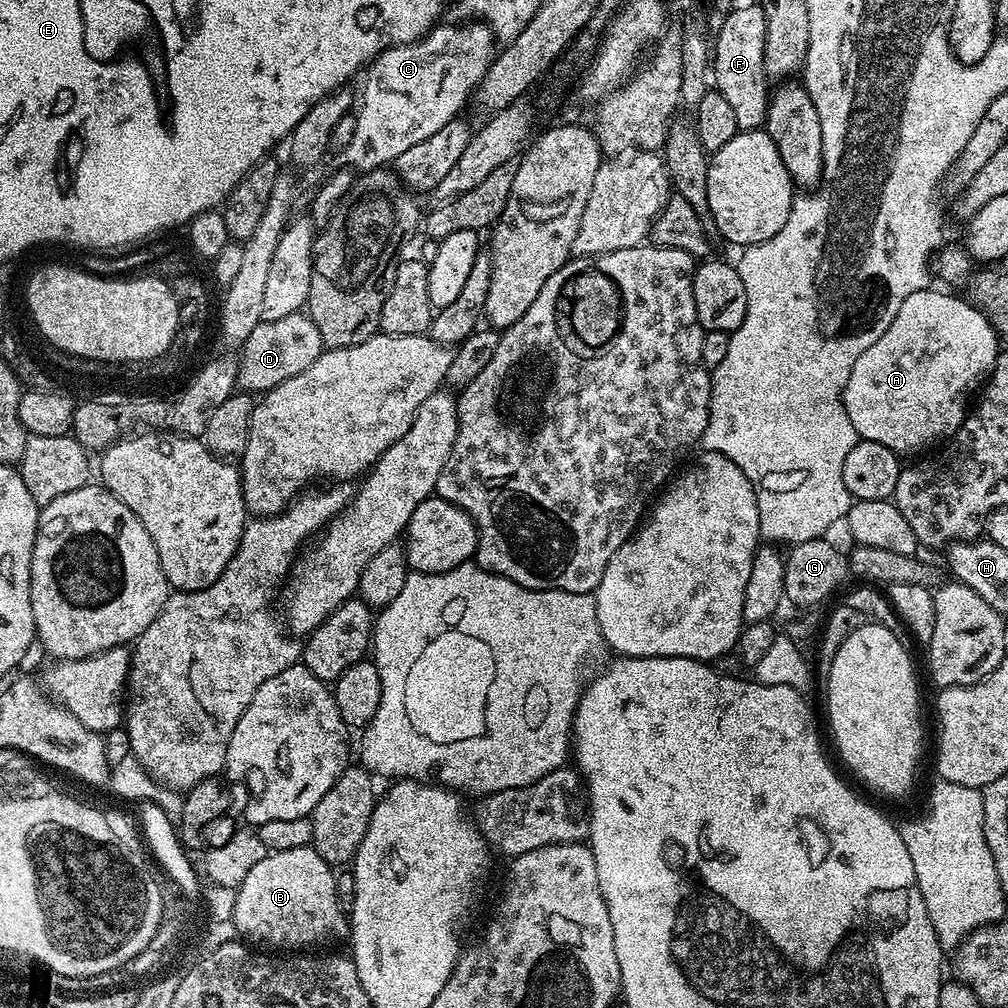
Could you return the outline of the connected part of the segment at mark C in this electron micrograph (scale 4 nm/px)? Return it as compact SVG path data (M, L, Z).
M483 22L448 23L452 24L441 23L412 44L393 44L372 61L366 72L368 77L364 80L364 93L361 96L359 93L358 107L354 112L354 138L338 156L341 165L360 174L391 165L398 154L406 154L410 146L418 146L418 142L430 138L430 134L438 134L446 122L457 119L463 113L460 111L464 103L473 99L476 87L497 55L498 44L491 28Z

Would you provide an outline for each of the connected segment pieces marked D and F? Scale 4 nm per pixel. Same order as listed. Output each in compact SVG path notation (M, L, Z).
M303 311L286 314L286 318L261 320L254 330L250 330L250 338L242 346L244 353L239 353L236 370L236 387L244 394L263 394L274 386L294 378L294 374L302 374L306 366L310 366L325 351L322 334L318 334L318 326Z
M759 3L733 7L720 29L714 32L716 46L711 49L711 79L715 91L726 98L734 109L741 132L754 132L765 127L768 118L770 81L764 73L764 51L766 50L766 14Z

